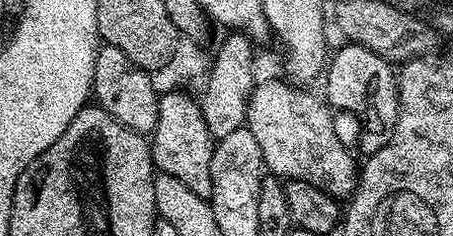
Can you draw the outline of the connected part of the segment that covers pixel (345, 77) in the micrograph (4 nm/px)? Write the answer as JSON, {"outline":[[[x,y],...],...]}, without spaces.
{"outline":[[[343,43],[338,53],[331,55],[324,72],[326,96],[324,100],[331,109],[351,112],[362,119],[362,137],[358,144],[363,153],[380,150],[388,142],[398,117],[398,88],[390,81],[386,63],[370,48],[355,43]]]}

